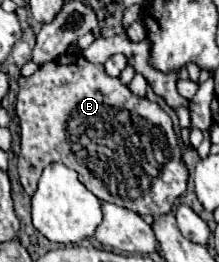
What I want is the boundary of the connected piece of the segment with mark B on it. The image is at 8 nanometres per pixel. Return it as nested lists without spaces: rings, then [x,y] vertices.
[[[62,54],[62,58],[56,58],[54,62],[42,64],[32,76],[28,76],[28,78],[20,76],[20,78],[18,78],[18,86],[20,86],[20,90],[18,90],[18,100],[16,100],[16,116],[18,116],[20,128],[22,128],[22,130],[20,130],[22,150],[20,150],[20,156],[18,156],[18,174],[20,174],[20,184],[22,184],[22,188],[26,190],[26,194],[32,196],[32,194],[36,192],[38,176],[40,176],[42,170],[44,170],[48,164],[52,164],[52,162],[60,162],[60,164],[76,170],[80,182],[82,182],[98,200],[110,202],[110,204],[116,204],[116,206],[124,206],[124,208],[128,208],[128,210],[132,210],[132,212],[136,212],[136,214],[140,214],[140,216],[154,216],[154,218],[158,218],[158,216],[162,216],[162,214],[168,214],[168,212],[172,210],[174,202],[184,194],[186,184],[188,184],[188,170],[186,170],[184,162],[180,160],[182,148],[180,148],[180,142],[178,142],[178,138],[176,138],[176,134],[174,134],[174,130],[172,130],[172,120],[170,120],[170,116],[168,116],[158,104],[154,104],[154,102],[150,102],[150,100],[146,100],[146,98],[134,96],[134,118],[132,118],[132,110],[130,110],[130,108],[132,108],[132,104],[130,104],[132,92],[130,92],[128,86],[124,86],[118,78],[108,76],[100,64],[86,62],[86,58],[84,58],[82,54]]]

